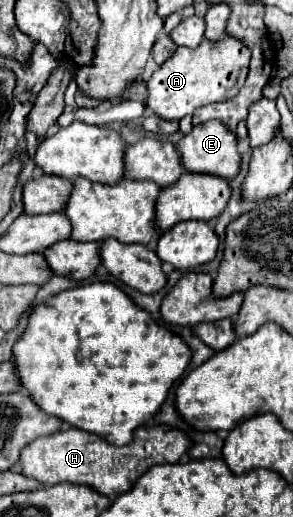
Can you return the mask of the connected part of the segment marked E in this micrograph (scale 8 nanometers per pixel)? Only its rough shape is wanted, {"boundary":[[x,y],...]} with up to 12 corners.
{"boundary":[[214,119],[176,143],[188,173],[232,179],[236,135]]}

